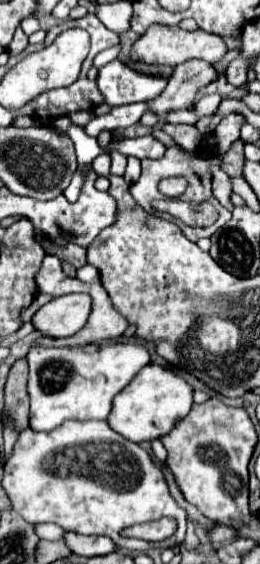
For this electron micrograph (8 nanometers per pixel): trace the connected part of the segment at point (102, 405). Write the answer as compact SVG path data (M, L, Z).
M92 343L76 347L32 347L26 355L30 363L30 427L52 431L66 419L106 419L112 399L150 363L150 353L138 343Z

